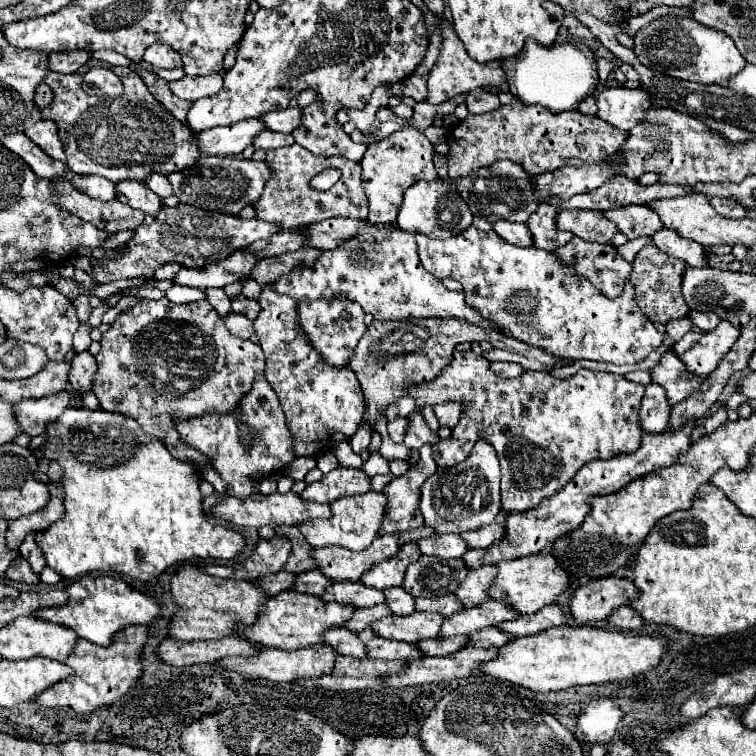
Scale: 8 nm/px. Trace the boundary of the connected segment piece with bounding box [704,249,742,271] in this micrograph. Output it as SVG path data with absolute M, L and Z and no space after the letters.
M706 249L706 261L708 261L708 267L716 267L716 269L728 269L728 271L740 271L740 261L730 253L730 255L714 255Z

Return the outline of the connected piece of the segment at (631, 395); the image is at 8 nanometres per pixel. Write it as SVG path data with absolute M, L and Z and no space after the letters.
M456 351L452 363L440 373L438 379L424 385L416 385L414 389L410 389L408 395L414 397L418 405L436 405L446 401L462 403L464 411L458 425L452 429L452 437L434 445L432 457L438 469L444 469L462 463L470 455L478 439L492 443L502 465L502 511L508 513L534 509L544 497L550 497L560 491L588 461L610 459L618 453L634 453L642 443L638 409L644 395L644 387L612 373L580 369L568 379L556 379L550 373L524 371L520 377L502 379L490 371L488 361L484 357L476 357L474 351Z

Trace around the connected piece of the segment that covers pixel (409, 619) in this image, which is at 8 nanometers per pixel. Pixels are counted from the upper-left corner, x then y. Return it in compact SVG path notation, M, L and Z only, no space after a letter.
M410 613L410 615L390 615L384 619L374 621L370 627L378 637L384 639L394 639L394 641L406 641L406 643L416 643L422 639L432 639L438 637L440 625L444 621L444 615L440 613Z

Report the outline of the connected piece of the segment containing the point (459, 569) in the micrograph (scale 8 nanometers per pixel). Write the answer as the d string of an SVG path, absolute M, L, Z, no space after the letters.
M422 555L414 565L406 569L402 589L412 597L442 597L454 591L464 581L468 567L462 559L438 559Z

